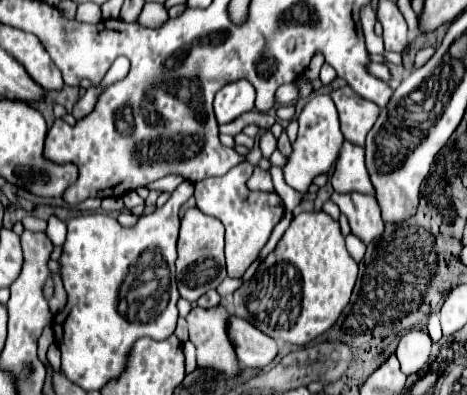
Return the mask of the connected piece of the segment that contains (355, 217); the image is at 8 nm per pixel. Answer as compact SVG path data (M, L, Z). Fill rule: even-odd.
M333 193L331 199L339 205L341 213L347 215L351 233L359 237L365 245L377 241L383 235L385 225L375 197L363 195L363 193L347 193L347 195Z

